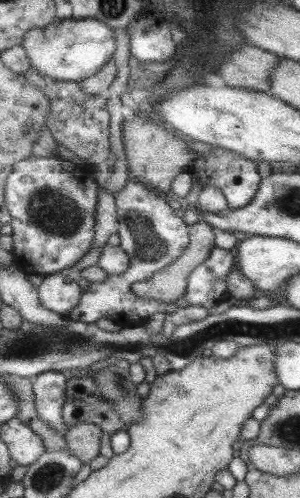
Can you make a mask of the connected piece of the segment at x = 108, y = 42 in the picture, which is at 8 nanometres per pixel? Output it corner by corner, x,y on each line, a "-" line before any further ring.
54,19
42,28
32,28
26,31
21,46
30,59
31,67
36,68
42,75
52,76
56,80
80,81
98,73
116,52
116,30
96,19

